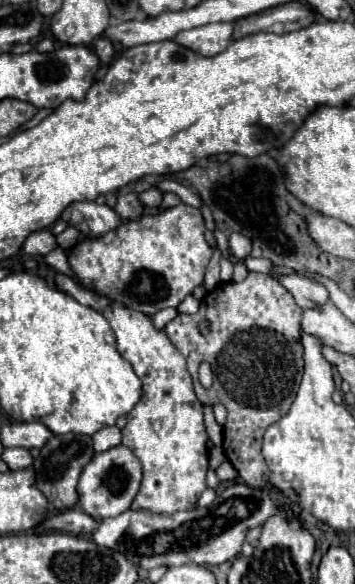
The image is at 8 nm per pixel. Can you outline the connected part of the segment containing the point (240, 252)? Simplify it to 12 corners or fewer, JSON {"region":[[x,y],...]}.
{"region":[[231,233],[229,249],[237,259],[251,253],[251,239]]}

